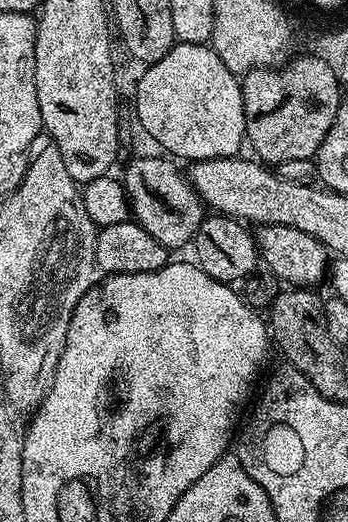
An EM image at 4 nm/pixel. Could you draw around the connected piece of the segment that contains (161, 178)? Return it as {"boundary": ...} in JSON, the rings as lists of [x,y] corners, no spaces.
{"boundary":[[[132,157],[129,162],[121,180],[134,219],[168,250],[190,243],[205,217],[205,206],[188,177],[182,170],[180,172],[172,159],[166,157]]]}

